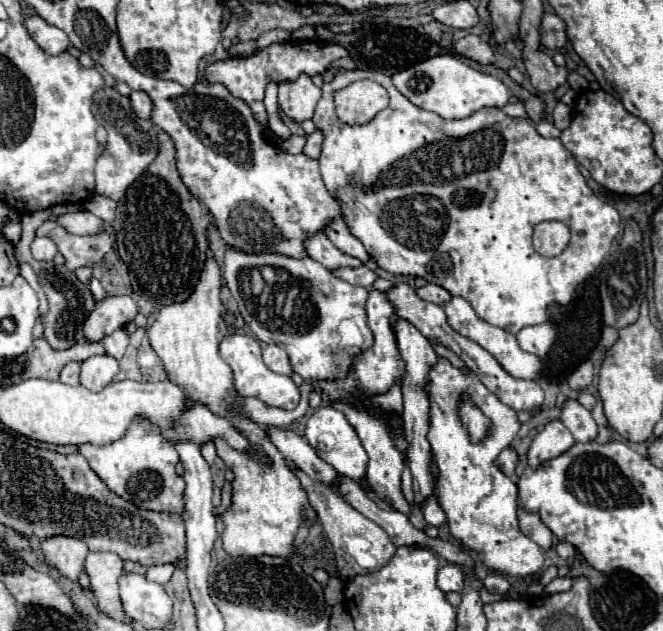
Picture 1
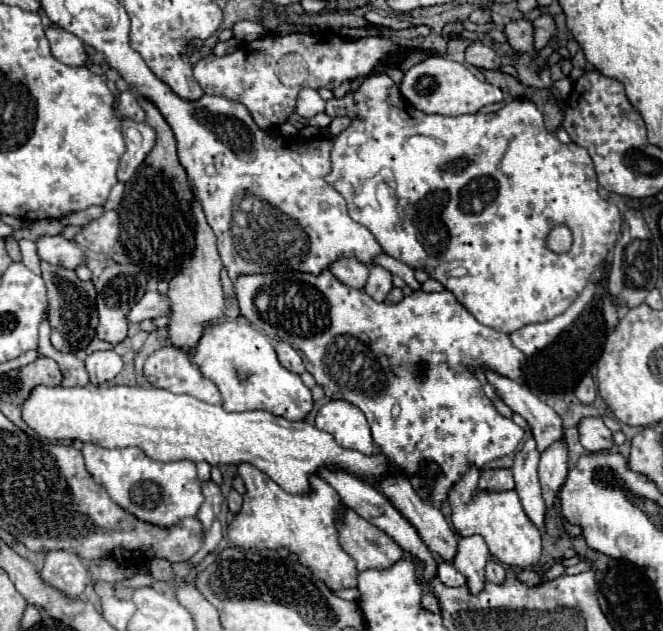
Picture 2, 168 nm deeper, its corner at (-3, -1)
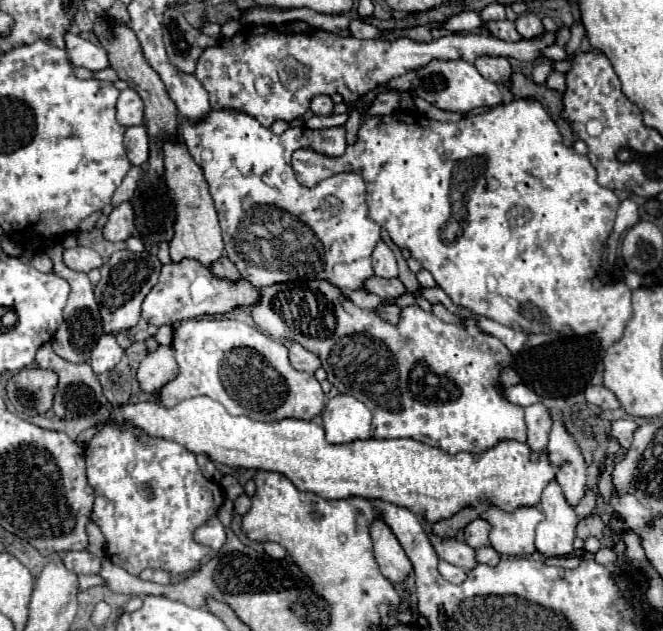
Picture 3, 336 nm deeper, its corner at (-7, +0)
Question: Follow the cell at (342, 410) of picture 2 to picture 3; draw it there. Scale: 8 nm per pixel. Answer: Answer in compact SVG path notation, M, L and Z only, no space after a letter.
M335 395L323 411L323 427L329 443L351 443L353 439L369 439L371 437L371 411L351 395Z

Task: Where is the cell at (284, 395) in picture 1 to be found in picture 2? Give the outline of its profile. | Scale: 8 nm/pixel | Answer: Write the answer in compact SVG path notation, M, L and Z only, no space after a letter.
M223 320L209 326L193 348L191 362L217 384L227 412L265 410L287 420L303 420L313 408L311 390L297 374L279 364L269 338L245 322Z

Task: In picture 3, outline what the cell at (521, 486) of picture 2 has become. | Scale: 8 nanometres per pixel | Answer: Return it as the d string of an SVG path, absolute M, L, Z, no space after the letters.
M543 403L529 405L525 407L525 423L527 423L527 443L535 451L533 457L537 457L537 453L543 451L549 441L549 431L553 425L551 413Z

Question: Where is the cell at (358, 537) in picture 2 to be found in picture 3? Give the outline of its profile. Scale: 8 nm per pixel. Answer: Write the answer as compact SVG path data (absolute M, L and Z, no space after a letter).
M381 519L373 521L371 525L371 539L373 539L373 553L381 573L391 583L403 583L407 575L413 571L409 557L405 555L401 543L389 529L389 525Z

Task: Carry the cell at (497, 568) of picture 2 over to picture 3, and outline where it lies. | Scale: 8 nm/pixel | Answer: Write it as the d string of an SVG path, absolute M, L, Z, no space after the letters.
M485 545L485 547L475 549L475 555L477 555L477 561L479 563L485 563L485 565L497 565L499 559L501 559L499 553L491 545Z

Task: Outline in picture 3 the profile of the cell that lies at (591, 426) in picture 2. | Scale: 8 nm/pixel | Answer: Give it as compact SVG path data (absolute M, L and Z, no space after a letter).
M621 419L621 421L613 421L613 431L611 435L621 443L623 449L629 449L633 443L633 433L637 431L639 423L633 419Z

